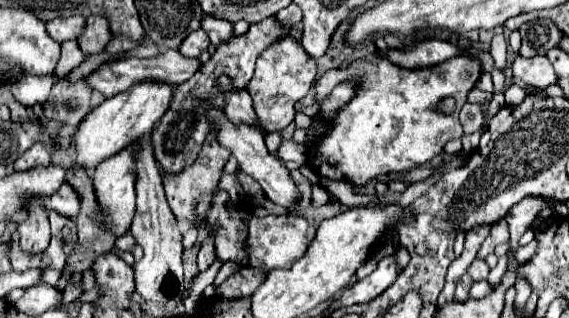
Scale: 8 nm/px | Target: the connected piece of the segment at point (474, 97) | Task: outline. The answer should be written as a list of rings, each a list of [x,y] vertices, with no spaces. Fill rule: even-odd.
[[[473,88],[473,90],[469,92],[469,102],[479,104],[479,106],[481,106],[481,110],[483,110],[483,126],[481,126],[481,132],[483,132],[483,130],[487,130],[487,124],[489,124],[489,112],[487,112],[487,108],[489,108],[491,98],[493,98],[493,94],[481,92],[479,88]]]

